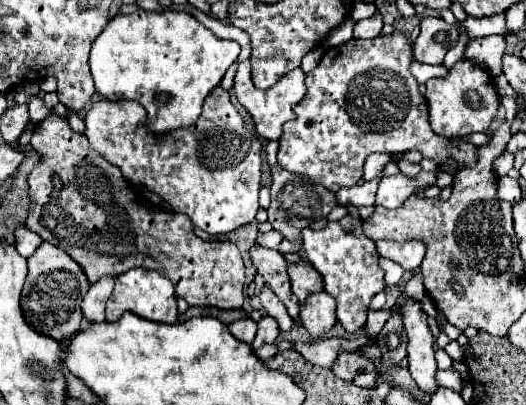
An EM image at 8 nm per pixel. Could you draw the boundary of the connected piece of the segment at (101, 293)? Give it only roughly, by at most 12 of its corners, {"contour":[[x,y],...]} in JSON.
{"contour":[[114,278],[98,280],[82,300],[84,320],[104,322]]}

